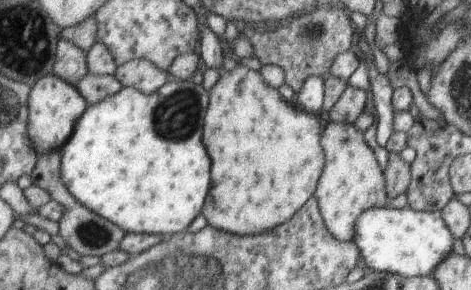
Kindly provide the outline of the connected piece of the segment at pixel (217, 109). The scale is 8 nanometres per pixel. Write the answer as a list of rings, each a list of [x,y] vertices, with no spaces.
[[[238,63],[230,71],[222,69],[209,91],[211,102],[207,109],[203,142],[207,142],[207,150],[211,150],[213,182],[211,198],[202,214],[207,224],[219,230],[255,238],[256,234],[273,229],[293,217],[312,196],[325,162],[319,146],[319,124],[311,113],[287,104],[277,89],[265,82],[261,69],[253,70]]]

